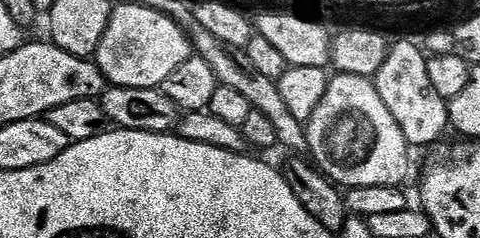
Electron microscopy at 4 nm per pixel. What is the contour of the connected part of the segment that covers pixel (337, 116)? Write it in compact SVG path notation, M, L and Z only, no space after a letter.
M332 75L327 81L325 98L317 102L317 110L313 110L311 117L306 120L305 129L307 152L315 168L344 189L394 188L402 185L402 180L411 168L411 156L407 153L409 145L405 134L401 134L401 126L397 126L393 114L389 114L389 106L381 102L381 94L366 76Z

